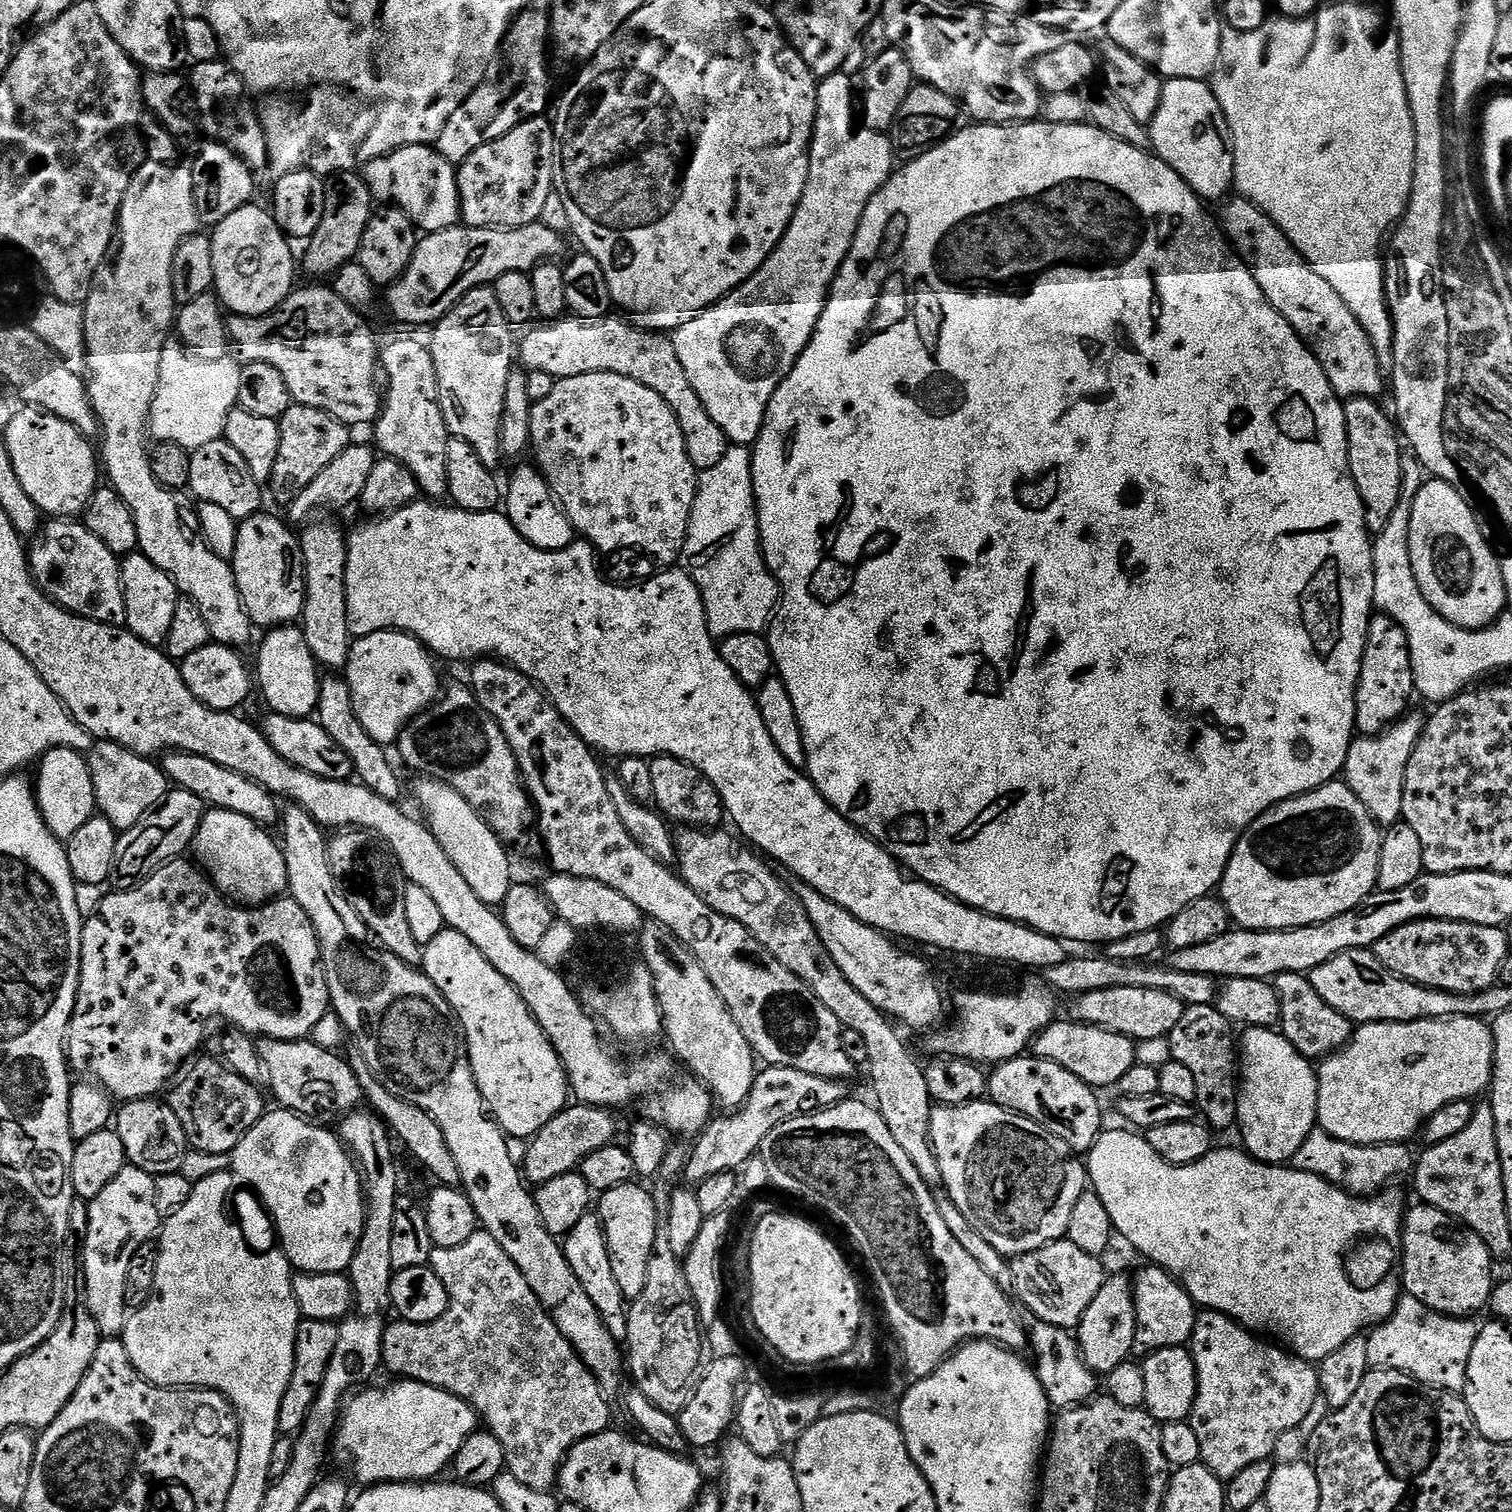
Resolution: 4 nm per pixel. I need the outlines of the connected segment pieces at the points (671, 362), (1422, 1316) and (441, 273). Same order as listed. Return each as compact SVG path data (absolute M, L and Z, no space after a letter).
M568 314L555 322L537 323L525 331L529 332L521 344L519 341L519 361L528 370L545 372L557 378L591 372L613 372L634 378L642 382L642 386L650 386L650 390L657 392L674 410L685 433L691 434L688 436L688 453L697 473L718 466L726 451L726 437L719 430L712 430L707 436L710 429L708 411L702 406L698 394L694 394L694 386L690 386L690 378L686 378L686 370L682 370L682 362L678 362L678 350L674 350L671 335L644 326L635 328L623 320L623 315L616 315L620 314L598 318Z
M1401 1295L1391 1318L1367 1333L1366 1358L1369 1369L1398 1370L1431 1388L1463 1393L1468 1385L1470 1354L1480 1333L1474 1321L1472 1318L1447 1316L1418 1302L1418 1298Z
M543 222L518 226L517 228L469 228L457 226L429 232L419 237L414 258L410 258L410 266L394 281L387 285L388 312L396 320L404 324L435 325L437 320L452 309L470 290L495 285L496 279L510 272L531 273L541 260L560 258L564 252L564 239L561 233L550 230Z

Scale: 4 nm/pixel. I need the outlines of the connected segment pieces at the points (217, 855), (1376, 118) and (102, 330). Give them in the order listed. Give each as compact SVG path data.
M221 808L205 811L196 831L194 853L199 867L216 889L237 905L271 904L288 892L288 867L283 847L277 841L275 844L264 832L267 831L250 818Z
M1331 4L1315 13L1314 19L1270 18L1258 30L1249 32L1225 27L1220 37L1219 71L1214 76L1214 91L1224 111L1226 132L1230 137L1232 156L1236 159L1235 191L1266 212L1283 230L1288 241L1300 251L1306 263L1338 290L1346 306L1350 306L1354 318L1358 318L1358 322L1366 330L1378 355L1384 358L1392 350L1392 313L1388 310L1388 296L1384 293L1386 264L1382 256L1380 260L1380 247L1383 244L1385 247L1386 237L1404 219L1404 212L1408 209L1416 173L1416 123L1412 121L1408 91L1402 78L1399 35L1390 27L1389 21L1388 24L1384 21L1382 13L1375 12L1364 4Z
M145 162L134 174L134 178L130 182L130 190L126 190L126 198L120 207L120 218L118 221L118 243L114 248L114 255L110 262L105 263L100 269L100 273L96 275L96 279L92 282L92 293L89 294L87 300L84 301L82 307L84 310L84 347L86 349L86 368L92 371L92 380L87 381L88 396L92 399L92 406L96 410L96 419L99 427L104 432L104 452L102 448L102 468L106 473L106 480L109 485L119 494L126 502L126 506L130 506L130 510L134 514L134 522L138 526L138 548L139 551L146 557L150 558L150 562L154 562L154 566L158 566L158 570L162 570L176 583L177 589L187 599L193 600L202 610L202 618L206 618L206 622L210 626L210 634L212 640L218 644L225 644L227 648L244 650L244 647L252 640L252 632L254 633L254 625L252 619L246 614L244 603L240 600L238 594L238 586L236 579L232 573L232 565L226 560L217 560L216 555L208 548L208 543L204 541L200 534L200 517L195 511L192 512L188 508L183 508L180 505L180 500L175 491L170 488L164 488L158 482L158 478L154 478L154 470L152 469L152 458L150 455L150 417L152 414L152 403L156 397L156 392L160 388L160 367L162 366L162 358L164 357L164 349L169 343L168 332L173 331L174 321L178 311L178 305L174 298L174 286L172 285L172 267L174 266L174 254L178 250L178 246L187 236L193 235L197 231L198 221L196 218L196 203L194 202L194 178L192 177L191 167L184 166L180 168L176 164L159 164L158 162Z

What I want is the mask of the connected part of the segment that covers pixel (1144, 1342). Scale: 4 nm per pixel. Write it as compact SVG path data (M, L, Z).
M1144 1266L1137 1276L1134 1276L1134 1295L1136 1297L1136 1346L1140 1354L1157 1352L1163 1348L1183 1348L1191 1341L1198 1315L1198 1305L1190 1298L1190 1294L1164 1268L1159 1266Z

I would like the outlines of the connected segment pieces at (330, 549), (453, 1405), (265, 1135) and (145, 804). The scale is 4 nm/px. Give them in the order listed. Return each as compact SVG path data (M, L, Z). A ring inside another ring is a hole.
M309 523L300 536L300 549L304 555L306 597L302 631L306 646L310 646L310 654L314 654L321 669L344 670L348 667L348 655L354 639L352 631L348 629L348 603L344 589L348 542L345 529L340 529L336 524L316 523Z
M401 1379L392 1383L396 1384L389 1388L368 1386L357 1391L345 1403L334 1433L335 1451L337 1448L344 1460L352 1459L352 1472L364 1486L431 1481L451 1465L458 1450L462 1450L462 1442L478 1430L477 1414L462 1398L420 1380Z
M287 1110L275 1111L265 1111L263 1118L248 1131L246 1138L242 1138L242 1142L238 1142L238 1146L230 1156L236 1159L236 1168L240 1171L240 1176L252 1180L252 1185L260 1188L260 1193L264 1195L264 1200L268 1200L268 1209L271 1212L276 1212L276 1221L278 1221L280 1232L284 1232L286 1251L292 1252L292 1260L296 1260L296 1264L302 1265L302 1272L313 1274L318 1272L347 1273L348 1267L352 1265L354 1254L358 1250L358 1242L362 1238L362 1230L364 1229L364 1181L360 1170L357 1168L356 1162L352 1159L348 1149L341 1144L340 1137L335 1131L329 1130L327 1127L311 1120L306 1120L304 1117L296 1115L295 1112Z
M101 740L87 753L90 778L94 782L96 807L99 815L105 816L117 830L133 828L167 797L170 781L163 767L149 757L134 754L121 744Z

